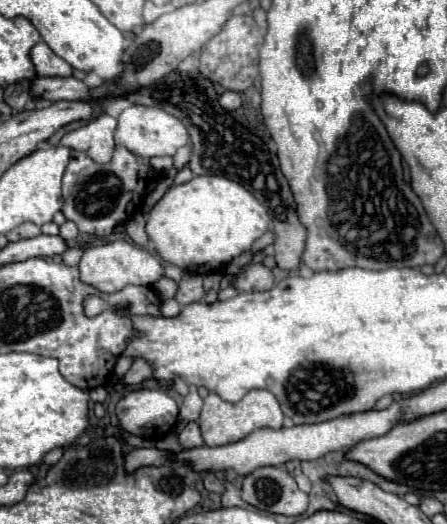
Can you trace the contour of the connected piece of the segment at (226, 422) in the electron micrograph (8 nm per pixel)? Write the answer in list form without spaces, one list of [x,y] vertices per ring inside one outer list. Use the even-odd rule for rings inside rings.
[[[249,390],[237,404],[225,402],[215,392],[211,392],[203,400],[203,410],[197,424],[201,428],[201,434],[207,446],[225,446],[225,444],[243,440],[245,436],[249,436],[253,430],[259,430],[259,428],[277,430],[283,426],[283,418],[285,416],[277,404],[277,398],[269,390]]]

